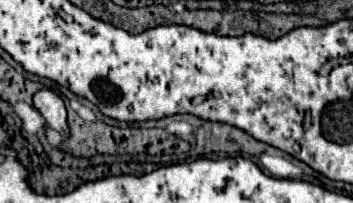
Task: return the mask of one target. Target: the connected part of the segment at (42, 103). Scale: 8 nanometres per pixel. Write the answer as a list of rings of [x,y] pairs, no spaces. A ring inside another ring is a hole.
[[[38,90],[34,94],[34,108],[44,116],[46,124],[60,132],[62,136],[68,134],[68,124],[66,124],[66,108],[64,102],[58,94],[54,94],[52,90]]]

